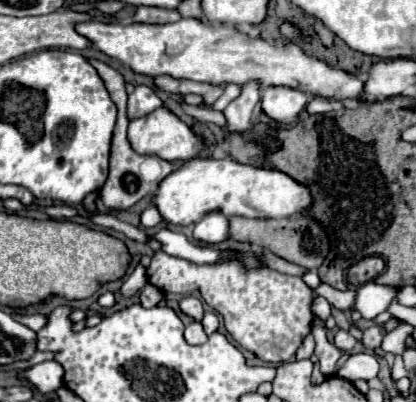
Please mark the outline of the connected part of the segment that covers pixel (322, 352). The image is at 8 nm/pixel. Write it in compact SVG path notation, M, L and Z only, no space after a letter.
M314 318L314 324L312 324L312 334L314 334L314 338L316 338L316 356L318 356L318 362L320 362L320 372L324 374L324 376L334 376L334 370L336 370L336 360L340 358L340 350L334 346L334 344L330 344L328 340L326 340L326 330L322 328L322 320L318 320L318 318Z

